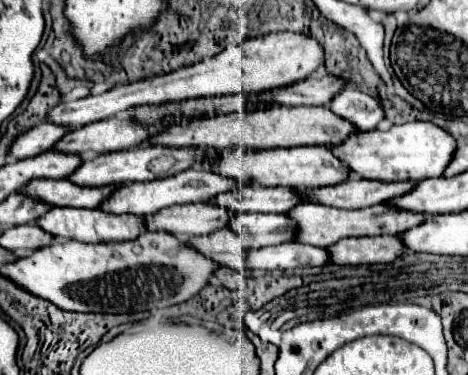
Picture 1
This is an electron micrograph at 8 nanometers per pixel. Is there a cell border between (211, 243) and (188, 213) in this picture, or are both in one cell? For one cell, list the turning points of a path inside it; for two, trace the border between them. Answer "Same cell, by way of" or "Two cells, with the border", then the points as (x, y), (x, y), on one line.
Two cells, with the border (187, 240), (191, 239), (193, 236), (204, 236), (206, 235), (206, 233), (213, 233), (217, 230), (226, 229), (226, 227), (229, 226)

